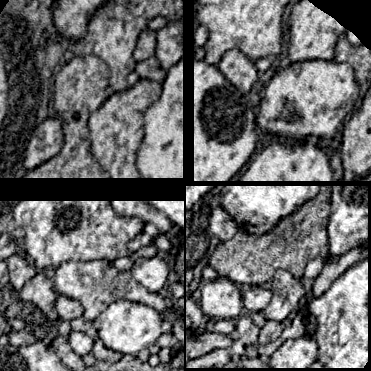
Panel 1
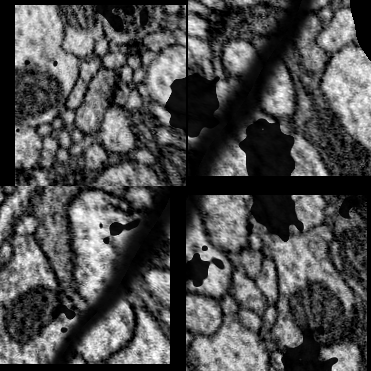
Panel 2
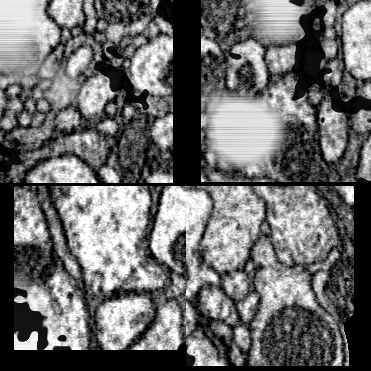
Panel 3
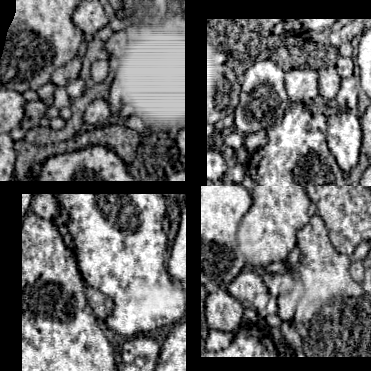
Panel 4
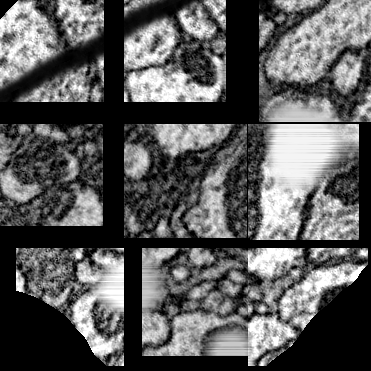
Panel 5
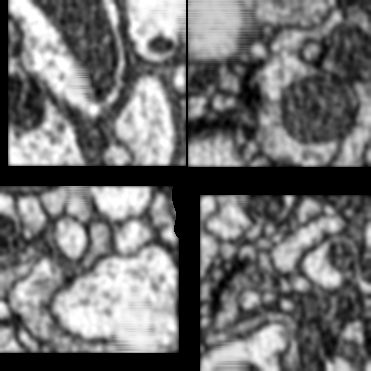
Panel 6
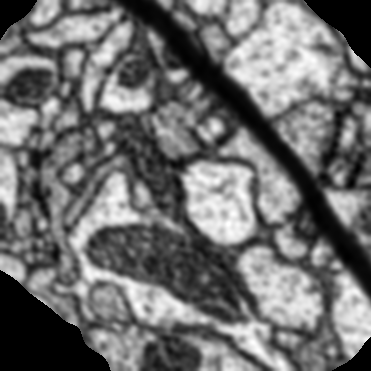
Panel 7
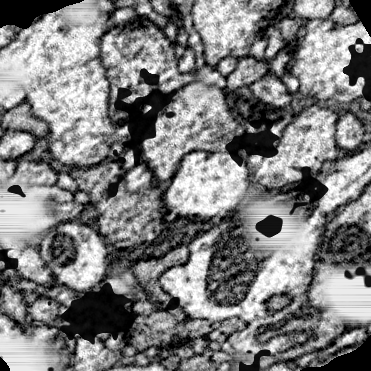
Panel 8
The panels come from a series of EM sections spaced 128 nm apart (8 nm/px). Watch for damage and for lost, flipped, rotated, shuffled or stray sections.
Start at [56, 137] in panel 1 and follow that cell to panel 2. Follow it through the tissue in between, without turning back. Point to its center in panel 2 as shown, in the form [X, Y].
[277, 96]

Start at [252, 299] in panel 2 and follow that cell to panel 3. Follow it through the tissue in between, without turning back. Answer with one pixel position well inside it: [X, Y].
[215, 304]

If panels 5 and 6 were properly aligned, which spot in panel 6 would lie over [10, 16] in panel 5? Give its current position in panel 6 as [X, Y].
[169, 318]

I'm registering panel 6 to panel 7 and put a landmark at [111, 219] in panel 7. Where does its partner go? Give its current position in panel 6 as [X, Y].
[256, 357]

